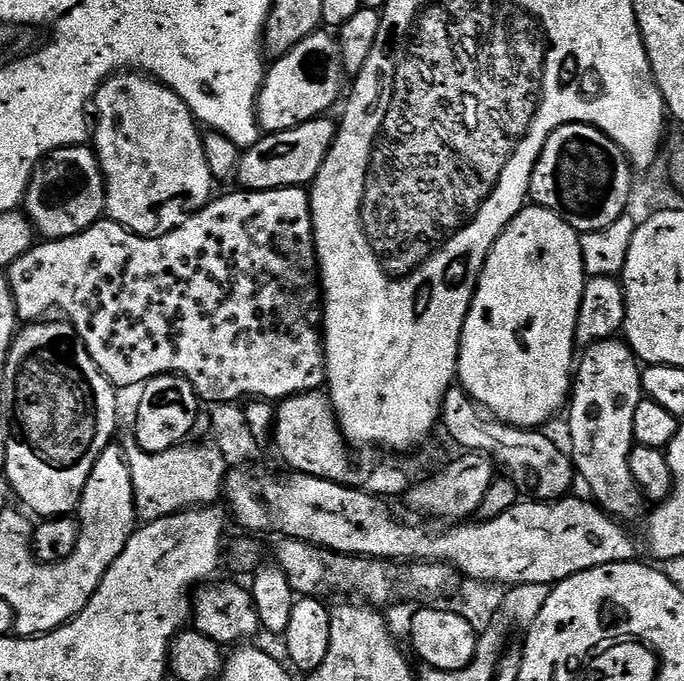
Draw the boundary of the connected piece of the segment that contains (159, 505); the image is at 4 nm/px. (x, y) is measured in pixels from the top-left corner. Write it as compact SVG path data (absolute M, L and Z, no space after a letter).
M135 442L129 443L126 448L126 459L130 478L134 486L134 502L136 503L136 514L141 521L157 520L173 516L179 512L186 512L190 508L202 508L212 506L217 503L216 499L221 499L224 491L224 482L230 471L227 462L216 446L210 448L188 448L181 446L171 448L169 452L144 452Z

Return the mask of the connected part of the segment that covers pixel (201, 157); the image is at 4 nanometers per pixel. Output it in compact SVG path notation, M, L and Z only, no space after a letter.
M128 70L123 74L117 74L104 81L94 97L94 140L95 136L94 151L97 160L100 161L100 169L104 172L104 206L106 216L107 219L114 221L114 223L121 224L124 228L129 228L140 236L165 236L168 232L181 228L195 212L202 211L213 199L212 187L214 187L214 181L210 166L206 162L201 129L180 95L172 88L161 84L159 80L147 74L137 74L135 71Z

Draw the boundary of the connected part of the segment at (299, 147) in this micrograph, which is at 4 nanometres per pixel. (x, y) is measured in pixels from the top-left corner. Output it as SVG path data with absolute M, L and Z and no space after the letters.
M332 118L311 120L302 126L294 126L294 130L261 135L260 141L253 148L243 149L238 173L239 187L249 192L261 192L311 185L336 143L338 124L335 119L328 119Z

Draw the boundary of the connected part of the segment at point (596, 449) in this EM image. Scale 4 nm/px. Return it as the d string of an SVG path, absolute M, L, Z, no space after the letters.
M623 339L603 340L583 349L574 368L570 403L566 408L567 447L577 477L592 491L591 499L621 522L636 520L640 515L641 519L646 512L646 497L634 482L628 461L634 447L634 414L643 396L641 365Z

